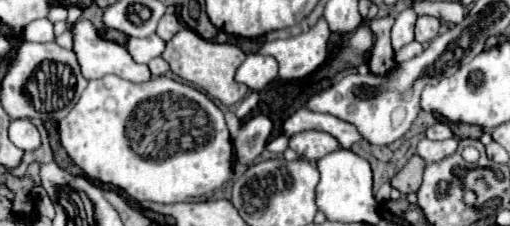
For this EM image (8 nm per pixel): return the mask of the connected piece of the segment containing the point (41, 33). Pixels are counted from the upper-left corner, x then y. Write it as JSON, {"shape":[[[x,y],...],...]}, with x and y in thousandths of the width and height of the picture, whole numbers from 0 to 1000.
{"shape":[[[71,84],[47,128],[47,173],[51,181],[71,181],[71,190],[94,190],[106,181],[106,119],[94,84]]]}

